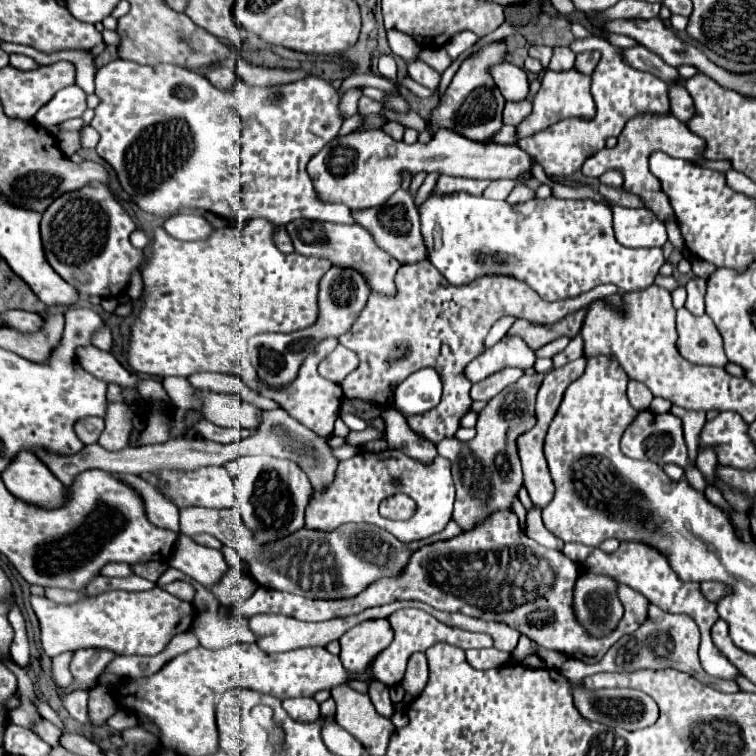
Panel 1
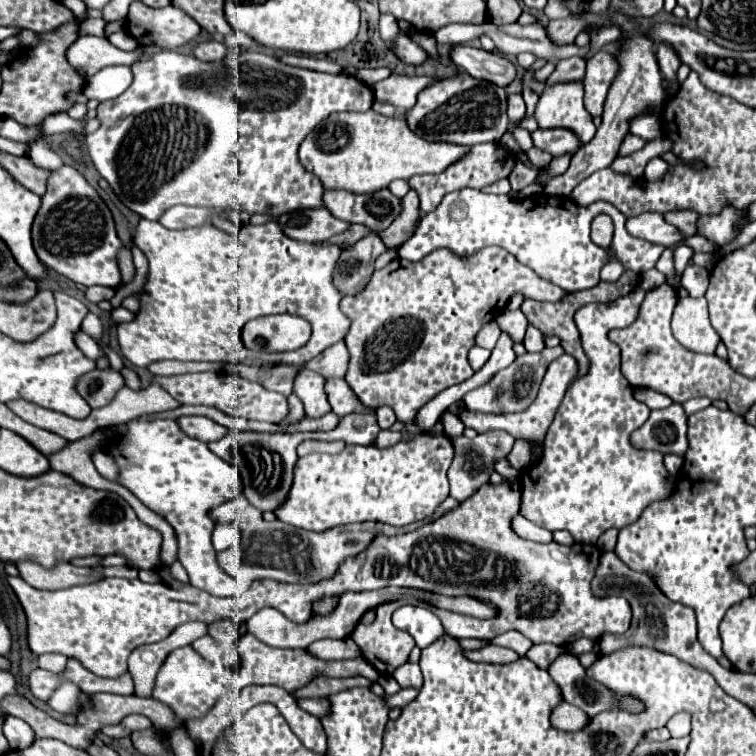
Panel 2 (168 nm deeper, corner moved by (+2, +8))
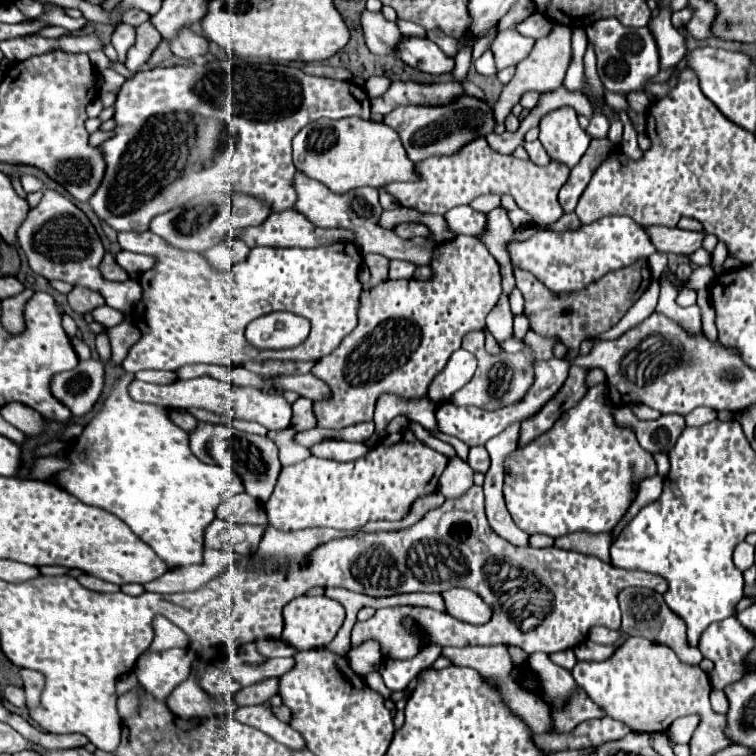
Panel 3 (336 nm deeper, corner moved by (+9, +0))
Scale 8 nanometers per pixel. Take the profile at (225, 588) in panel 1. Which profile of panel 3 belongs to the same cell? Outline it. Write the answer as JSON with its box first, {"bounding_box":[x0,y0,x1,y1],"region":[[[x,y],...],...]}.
{"bounding_box":[54,374,244,568],"region":[[[124,374],[116,380],[110,396],[104,400],[102,410],[88,422],[76,444],[64,456],[68,468],[54,474],[56,484],[76,496],[80,502],[98,506],[122,522],[146,542],[170,568],[198,564],[202,560],[204,530],[216,518],[216,508],[224,500],[244,492],[242,478],[232,468],[210,466],[200,462],[188,446],[188,434],[178,428],[170,418],[168,410],[156,404],[134,402],[126,388],[134,380],[134,374]]]}

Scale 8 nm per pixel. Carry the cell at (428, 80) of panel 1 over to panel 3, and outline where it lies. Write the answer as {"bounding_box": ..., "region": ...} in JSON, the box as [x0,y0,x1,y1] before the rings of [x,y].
{"bounding_box":[360,8,402,56],"region":[[[364,8],[360,12],[360,24],[364,30],[366,46],[372,54],[394,56],[394,44],[398,44],[398,36],[402,36],[394,22],[388,22],[382,12],[370,12]]]}

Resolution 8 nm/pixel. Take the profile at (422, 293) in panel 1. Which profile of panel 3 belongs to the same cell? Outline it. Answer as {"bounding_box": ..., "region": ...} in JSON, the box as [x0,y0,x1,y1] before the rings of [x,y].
{"bounding_box":[310,236,502,430],"region":[[[458,236],[434,249],[430,267],[433,271],[430,282],[420,282],[414,278],[394,280],[378,284],[378,288],[372,292],[364,292],[356,330],[352,330],[332,354],[320,358],[314,364],[310,372],[326,382],[332,392],[330,398],[314,402],[314,416],[320,428],[340,430],[358,422],[372,420],[374,404],[384,392],[392,392],[404,398],[426,396],[430,380],[446,366],[450,354],[460,348],[462,336],[470,330],[484,330],[484,320],[502,294],[500,266],[488,248],[474,236]]]}

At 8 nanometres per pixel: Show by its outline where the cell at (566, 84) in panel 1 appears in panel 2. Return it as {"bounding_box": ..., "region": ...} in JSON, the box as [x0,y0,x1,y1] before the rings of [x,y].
{"bounding_box":[533,82,595,144],"region":[[[557,82],[547,86],[539,96],[533,118],[539,128],[573,128],[583,144],[595,136],[593,116],[583,104],[583,82]]]}

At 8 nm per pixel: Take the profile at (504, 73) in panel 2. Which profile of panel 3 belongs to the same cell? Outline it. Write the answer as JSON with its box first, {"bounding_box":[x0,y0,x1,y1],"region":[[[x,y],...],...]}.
{"bounding_box":[396,36,454,74],"region":[[[402,36],[396,46],[396,56],[404,64],[428,74],[444,74],[454,70],[454,60],[444,56],[444,52],[434,42],[420,36]]]}

